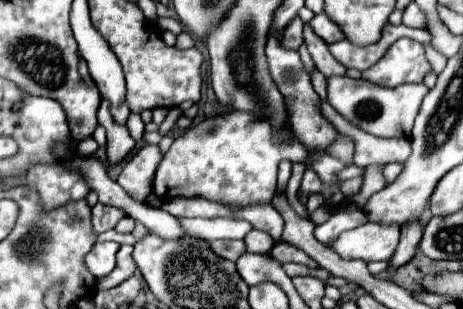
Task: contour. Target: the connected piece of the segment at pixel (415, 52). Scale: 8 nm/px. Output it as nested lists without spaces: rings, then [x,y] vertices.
[[[398,39],[390,51],[362,73],[362,77],[380,87],[398,87],[402,83],[422,83],[432,67],[424,55],[424,45],[412,39]]]

